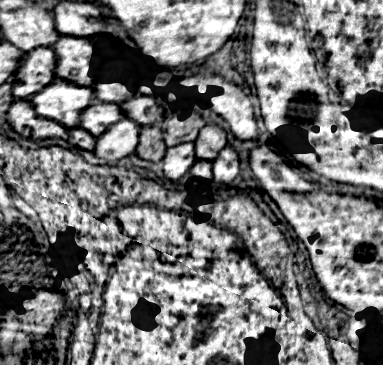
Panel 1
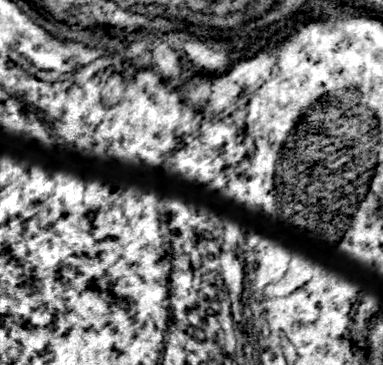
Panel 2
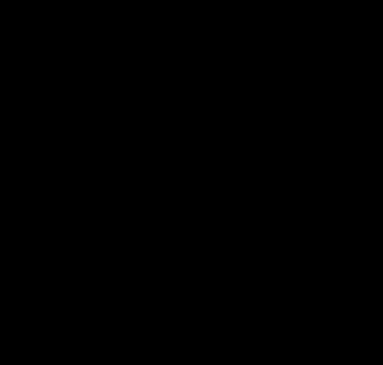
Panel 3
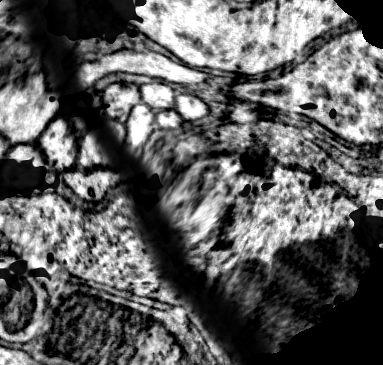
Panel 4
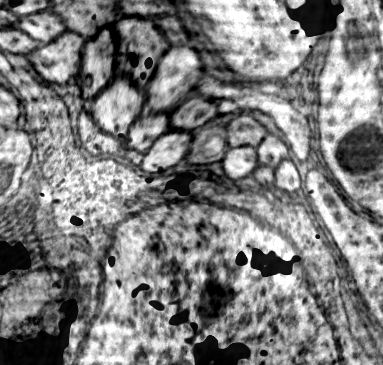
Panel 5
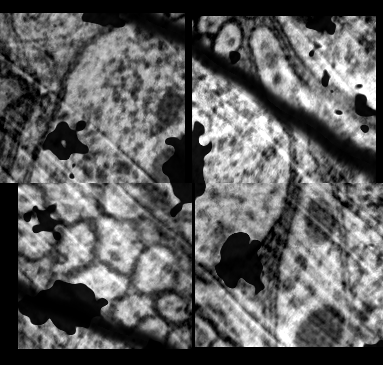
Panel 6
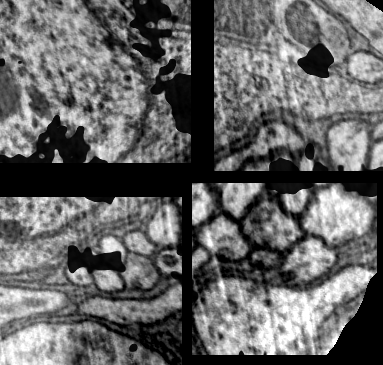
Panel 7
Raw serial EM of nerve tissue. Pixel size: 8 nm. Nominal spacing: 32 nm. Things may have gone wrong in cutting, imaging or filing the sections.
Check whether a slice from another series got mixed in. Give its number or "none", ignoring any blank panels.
2

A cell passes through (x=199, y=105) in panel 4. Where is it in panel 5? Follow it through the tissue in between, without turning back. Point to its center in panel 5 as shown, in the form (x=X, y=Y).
(x=288, y=178)

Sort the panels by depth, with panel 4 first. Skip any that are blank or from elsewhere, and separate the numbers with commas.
4, 7, 1, 6, 5

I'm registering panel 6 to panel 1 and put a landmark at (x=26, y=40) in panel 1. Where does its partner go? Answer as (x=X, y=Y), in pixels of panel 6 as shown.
(x=71, y=213)

